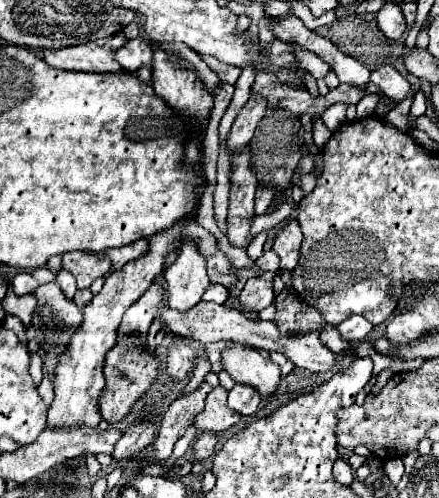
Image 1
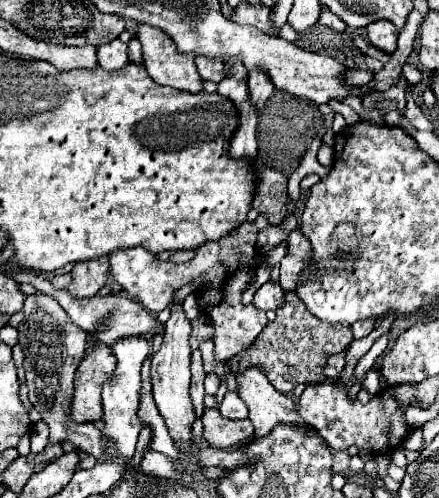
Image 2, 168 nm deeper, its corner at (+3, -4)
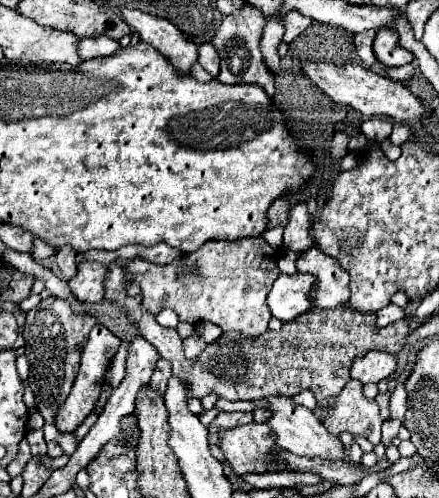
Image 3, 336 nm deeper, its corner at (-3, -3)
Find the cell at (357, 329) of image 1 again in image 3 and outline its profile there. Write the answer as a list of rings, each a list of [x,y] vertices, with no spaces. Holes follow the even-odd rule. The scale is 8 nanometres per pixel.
[[[390,304],[390,306],[382,308],[382,310],[376,314],[376,326],[386,326],[386,324],[396,322],[396,320],[400,320],[400,318],[404,318],[404,310],[402,310],[400,306],[396,306],[396,304]]]

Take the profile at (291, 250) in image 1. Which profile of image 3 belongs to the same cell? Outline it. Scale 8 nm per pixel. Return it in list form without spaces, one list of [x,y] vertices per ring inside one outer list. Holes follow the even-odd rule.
[[[312,246],[300,252],[296,260],[298,272],[308,272],[316,278],[316,284],[310,290],[310,302],[318,308],[342,306],[350,298],[348,274],[340,268],[340,264],[324,254],[320,248]]]

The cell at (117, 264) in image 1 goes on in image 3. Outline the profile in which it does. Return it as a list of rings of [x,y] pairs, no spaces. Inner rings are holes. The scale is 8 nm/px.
[[[238,238],[238,240],[208,240],[192,254],[172,264],[158,266],[144,258],[126,260],[128,278],[142,290],[142,306],[158,314],[170,308],[182,322],[214,322],[222,332],[240,332],[244,336],[260,336],[268,330],[270,310],[266,294],[280,276],[276,266],[278,252],[264,238]]]

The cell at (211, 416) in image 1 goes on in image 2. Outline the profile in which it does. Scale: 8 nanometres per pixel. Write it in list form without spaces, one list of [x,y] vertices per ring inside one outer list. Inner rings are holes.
[[[206,409],[202,415],[204,423],[204,439],[210,447],[226,449],[240,443],[246,443],[254,437],[254,427],[248,419],[244,421],[230,421],[220,415],[218,409]]]

